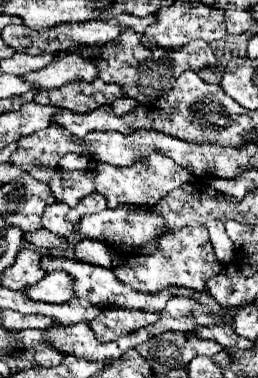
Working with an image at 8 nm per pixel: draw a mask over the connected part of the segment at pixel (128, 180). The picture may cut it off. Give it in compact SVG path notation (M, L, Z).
M152 154L144 164L132 164L132 168L116 168L110 164L96 164L96 190L108 200L108 208L118 208L122 204L134 206L156 206L164 196L168 196L174 188L180 188L186 182L192 182L192 176L184 172L178 164L172 164L166 156Z

